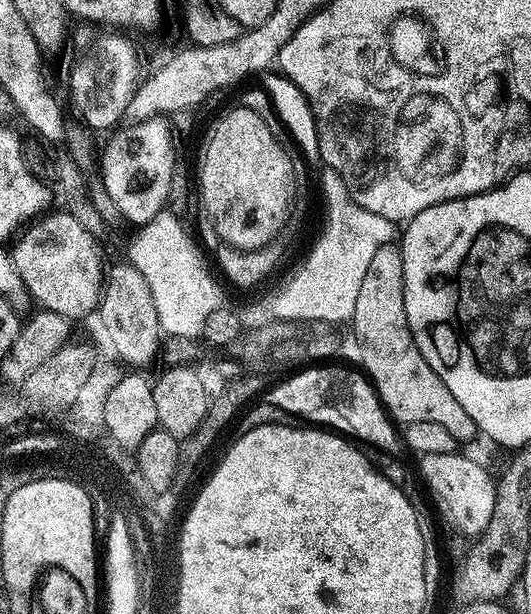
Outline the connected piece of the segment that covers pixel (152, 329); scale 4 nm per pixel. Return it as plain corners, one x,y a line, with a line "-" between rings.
121,261
117,267
109,266
107,268
106,278
102,284
102,294
98,308
99,315
109,345
116,350
116,355
122,362
129,363
132,366
129,368
144,369
144,366
152,358
155,357
156,359
161,354
162,332
158,321
158,309
154,309
154,297
146,285
146,277
142,277
142,273
138,273
138,269
134,269
131,263

